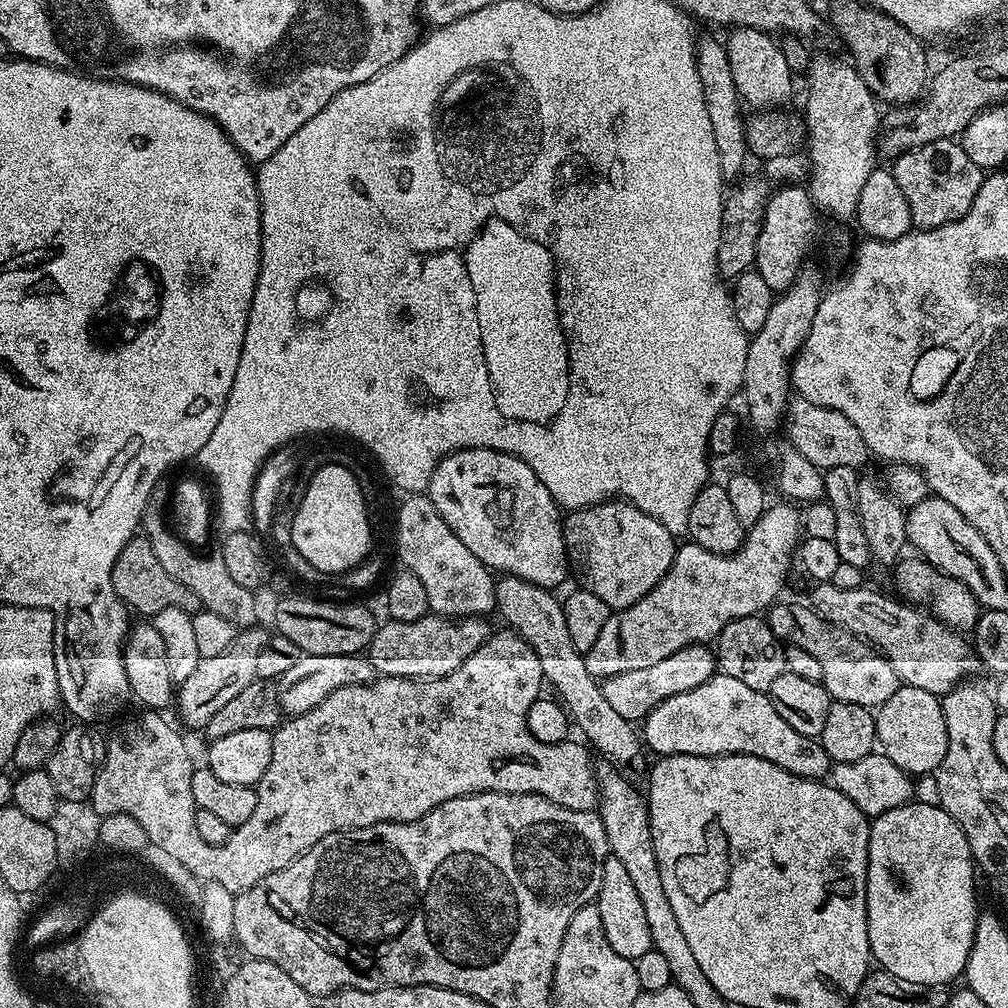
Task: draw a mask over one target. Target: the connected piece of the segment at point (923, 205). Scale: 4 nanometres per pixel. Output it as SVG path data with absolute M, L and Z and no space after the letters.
M955 139L930 142L921 148L915 148L895 157L890 171L898 178L902 194L906 194L906 203L910 206L910 218L913 229L927 230L946 226L960 220L974 206L974 194L978 194L985 173L970 160L960 142Z

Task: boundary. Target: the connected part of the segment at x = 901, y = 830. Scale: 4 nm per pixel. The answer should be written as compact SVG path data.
M909 802L902 806L898 806L894 810L886 810L886 814L875 817L870 824L870 842L868 843L868 889L866 890L866 906L868 907L868 937L870 938L870 950L872 951L873 961L875 961L883 971L888 972L894 978L905 980L911 984L919 984L921 986L926 984L951 985L953 983L952 980L957 979L959 981L964 975L964 967L970 958L970 950L972 949L974 934L976 933L976 917L978 915L978 907L976 908L976 876L978 880L978 869L972 858L970 842L966 842L966 834L962 830L962 826L950 815L950 813L948 813L946 809L940 807L939 804L917 804L915 802Z

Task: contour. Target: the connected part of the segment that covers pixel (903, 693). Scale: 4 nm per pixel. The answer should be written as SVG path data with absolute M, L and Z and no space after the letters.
M901 686L886 702L875 709L876 743L894 766L903 772L919 778L932 773L940 767L942 758L946 758L948 745L948 727L942 714L941 697L930 694L930 690L918 690Z

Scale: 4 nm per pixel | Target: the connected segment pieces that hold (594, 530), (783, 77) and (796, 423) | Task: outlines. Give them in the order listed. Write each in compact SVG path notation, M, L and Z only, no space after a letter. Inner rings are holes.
M606 498L601 504L569 511L563 521L568 562L580 579L579 587L598 594L610 610L629 608L641 600L672 568L677 537L623 498Z
M736 26L726 41L730 71L733 75L739 98L752 110L772 110L775 104L788 100L792 96L792 78L794 71L787 64L777 37L770 32L763 32L757 28Z
M793 399L788 405L786 432L787 428L787 443L822 470L836 466L860 470L863 469L863 464L870 460L866 441L863 440L862 434L858 434L858 426L854 426L854 422L850 422L850 418L846 418L846 414L838 410L818 406L809 400Z

